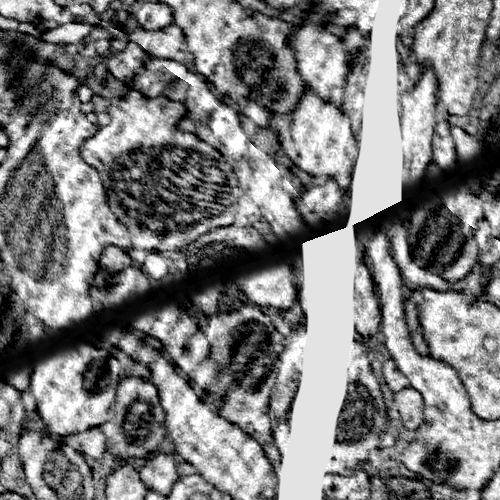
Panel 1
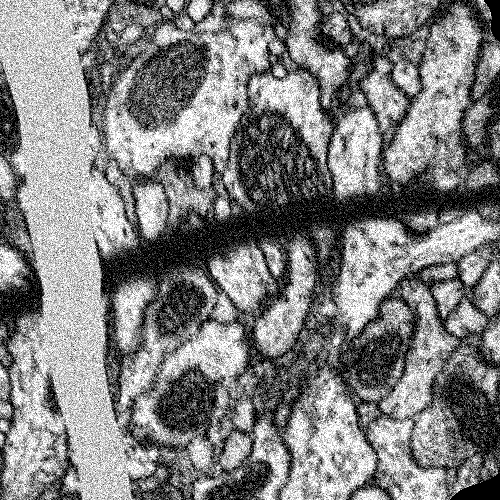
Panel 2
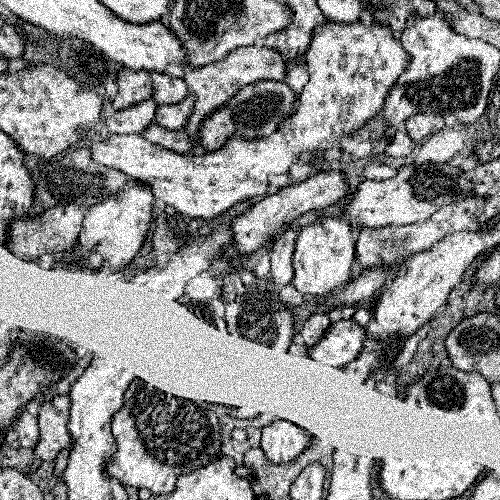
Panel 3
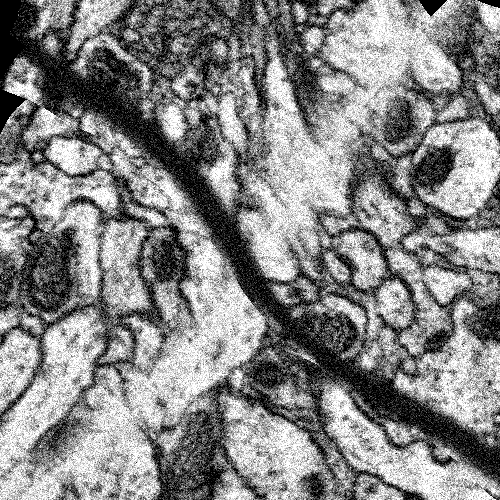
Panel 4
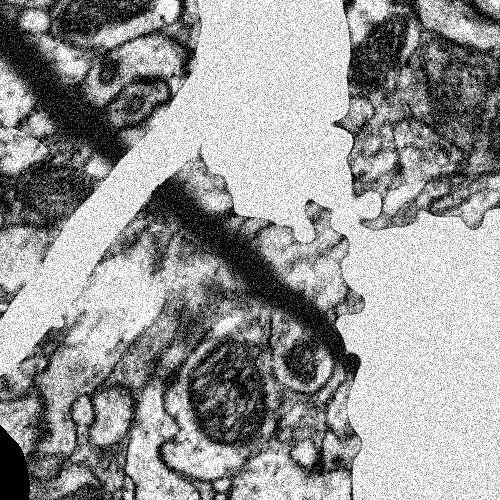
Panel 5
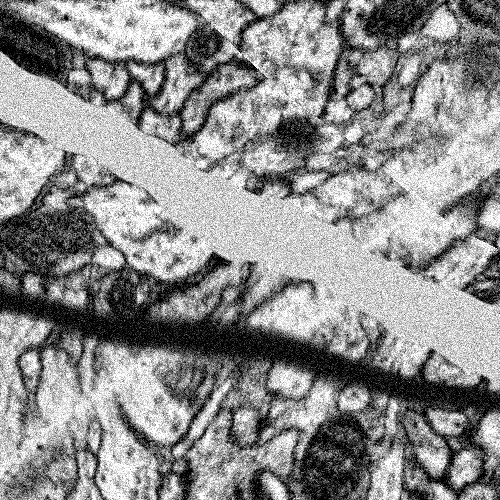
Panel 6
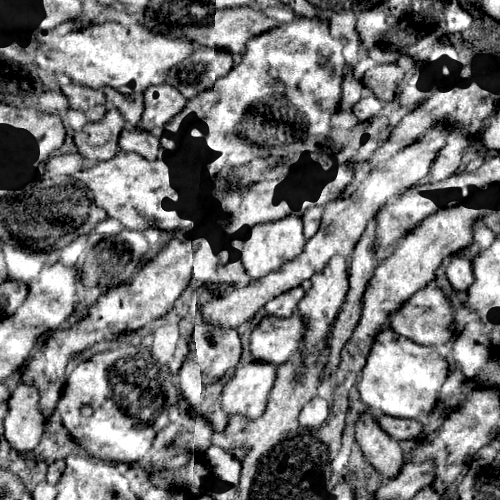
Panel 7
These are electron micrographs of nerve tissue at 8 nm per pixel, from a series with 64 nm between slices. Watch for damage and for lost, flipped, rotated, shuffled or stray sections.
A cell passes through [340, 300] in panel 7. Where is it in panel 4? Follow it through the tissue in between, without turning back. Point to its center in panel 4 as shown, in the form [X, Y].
[334, 225]

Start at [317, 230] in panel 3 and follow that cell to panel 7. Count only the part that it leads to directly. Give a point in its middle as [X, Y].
[267, 246]

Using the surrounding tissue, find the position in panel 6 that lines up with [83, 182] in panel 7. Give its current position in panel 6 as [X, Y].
[87, 210]

